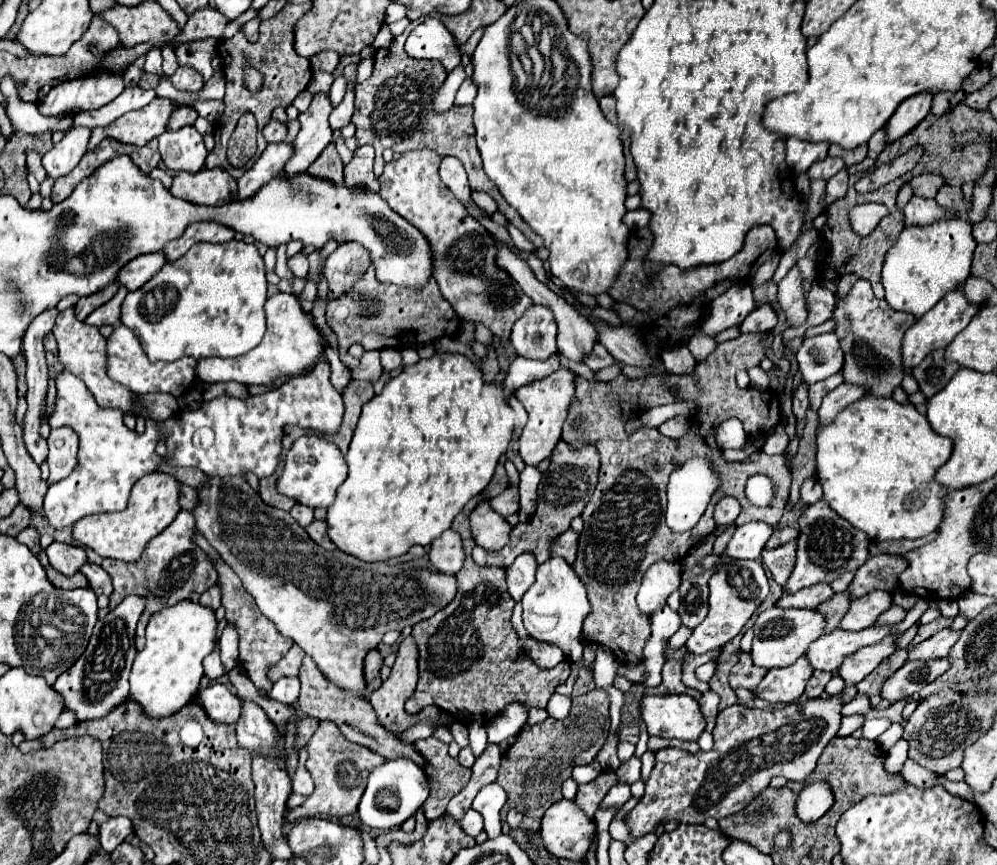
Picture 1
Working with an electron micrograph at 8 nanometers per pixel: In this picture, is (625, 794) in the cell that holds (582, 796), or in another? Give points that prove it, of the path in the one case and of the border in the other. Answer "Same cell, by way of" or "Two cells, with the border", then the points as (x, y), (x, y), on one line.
Two cells, with the border (600, 808), (600, 804), (603, 802), (605, 795), (607, 795), (607, 793), (619, 782)

